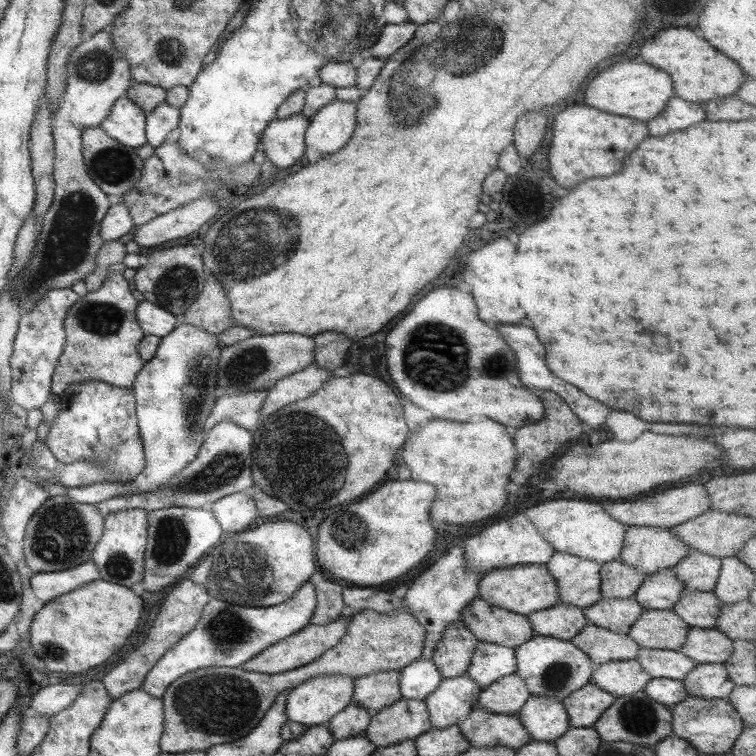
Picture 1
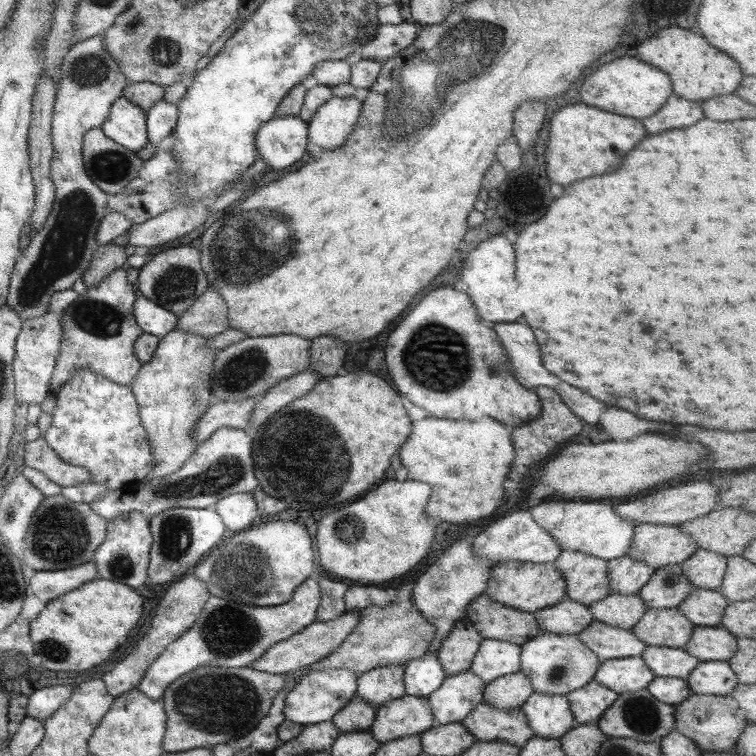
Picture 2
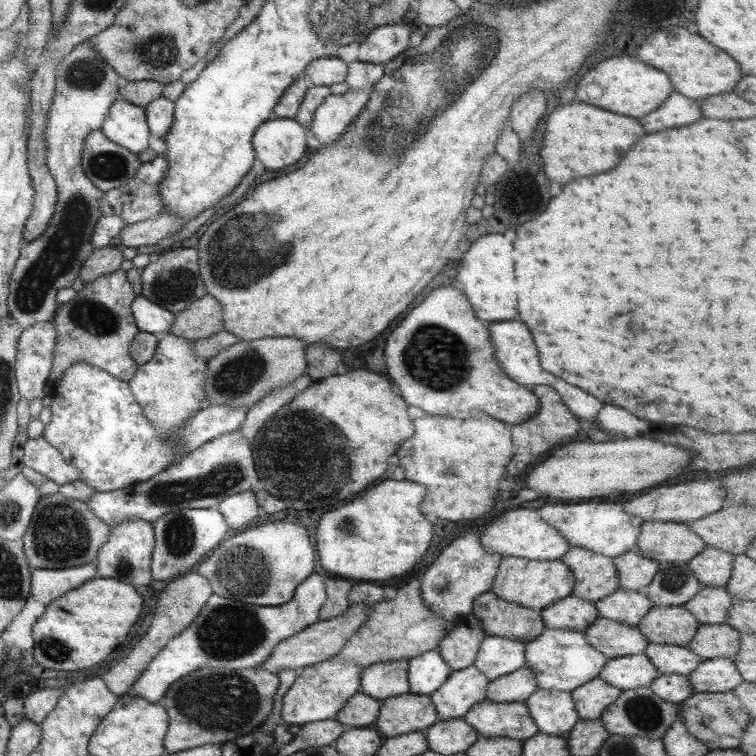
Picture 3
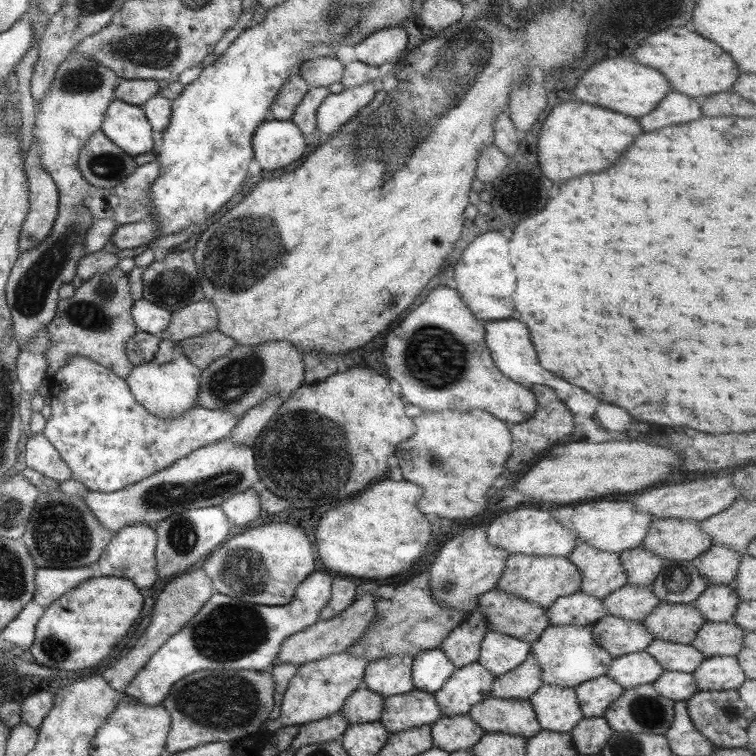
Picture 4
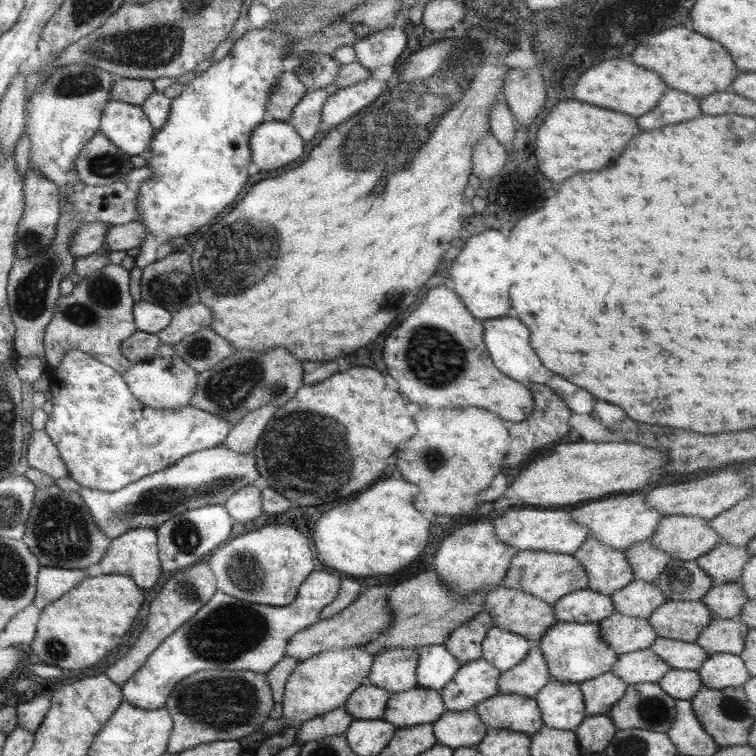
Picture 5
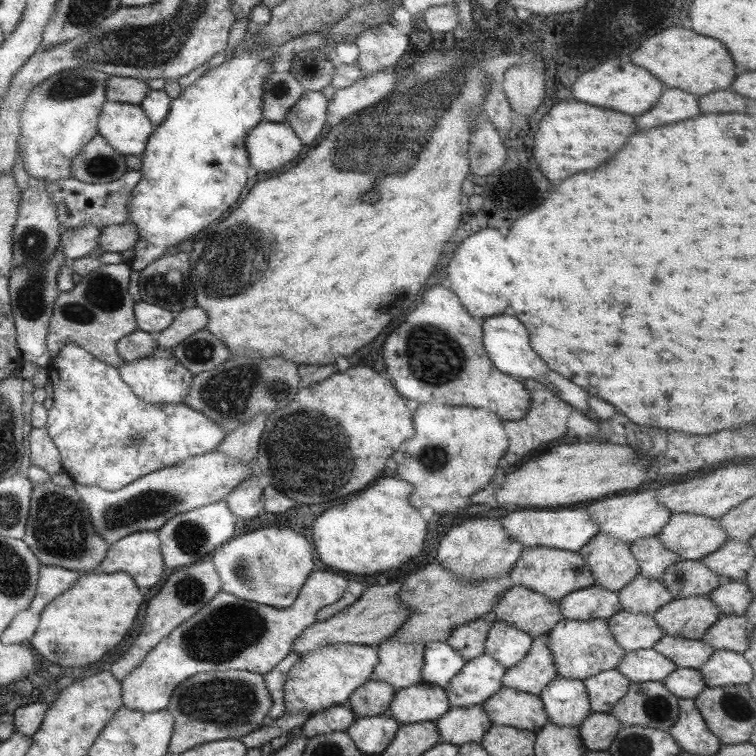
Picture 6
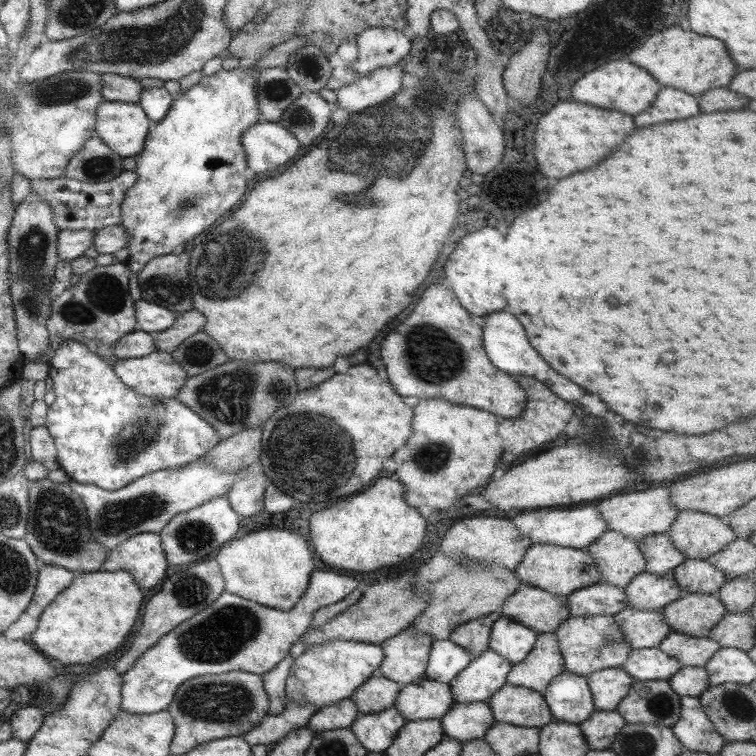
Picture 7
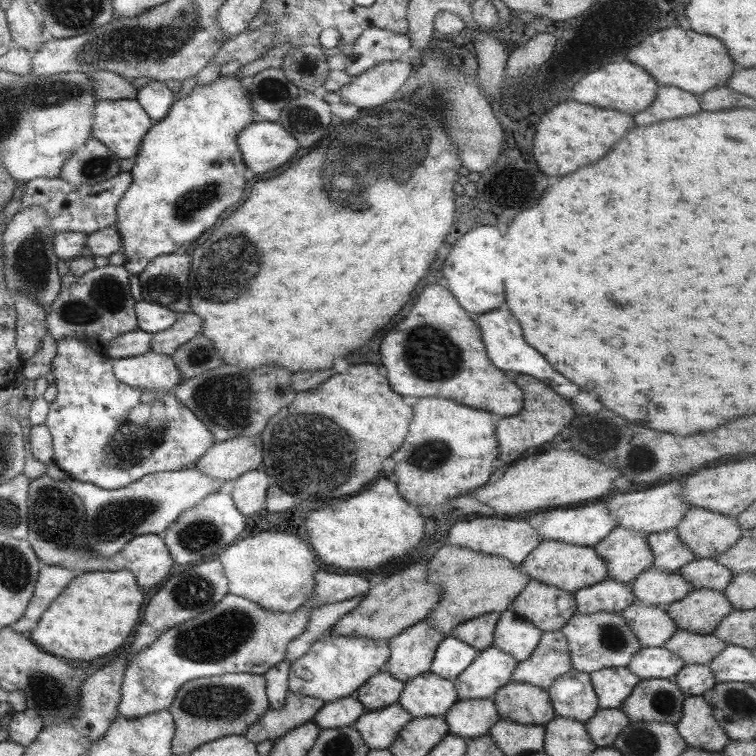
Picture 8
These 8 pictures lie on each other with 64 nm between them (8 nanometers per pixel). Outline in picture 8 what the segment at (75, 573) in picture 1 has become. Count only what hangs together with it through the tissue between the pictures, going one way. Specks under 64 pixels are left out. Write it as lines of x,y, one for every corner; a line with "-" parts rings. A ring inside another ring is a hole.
39,565
34,591
24,610
23,617
37,622
41,614
45,612
45,606
49,606
49,602
53,602
53,598
69,584
71,578
73,578
73,574
69,572
69,569

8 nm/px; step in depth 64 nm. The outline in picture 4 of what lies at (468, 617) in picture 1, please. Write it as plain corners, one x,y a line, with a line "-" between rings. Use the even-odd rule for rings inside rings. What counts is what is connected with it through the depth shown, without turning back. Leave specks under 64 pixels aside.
496,587
477,597
475,610
485,617
489,631
531,644
548,627
545,608

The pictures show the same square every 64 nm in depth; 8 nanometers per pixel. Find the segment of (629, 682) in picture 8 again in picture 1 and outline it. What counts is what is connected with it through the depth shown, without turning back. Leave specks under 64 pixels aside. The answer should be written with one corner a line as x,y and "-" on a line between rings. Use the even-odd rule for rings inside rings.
587,683
574,690
563,700
562,705
568,716
570,728
589,728
599,715
615,702
616,697

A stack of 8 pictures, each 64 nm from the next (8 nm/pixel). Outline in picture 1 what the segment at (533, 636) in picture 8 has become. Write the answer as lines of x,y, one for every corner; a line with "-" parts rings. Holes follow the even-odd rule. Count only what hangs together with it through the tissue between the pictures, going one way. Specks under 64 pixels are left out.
477,642
466,675
482,691
498,678
514,672
515,650
487,642

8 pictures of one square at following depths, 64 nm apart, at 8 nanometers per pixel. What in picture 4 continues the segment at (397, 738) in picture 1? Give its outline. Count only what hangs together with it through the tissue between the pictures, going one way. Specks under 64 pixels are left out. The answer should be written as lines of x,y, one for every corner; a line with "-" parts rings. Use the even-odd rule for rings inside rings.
413,689
405,694
384,697
378,721
386,732
393,734
432,725
441,716
432,693

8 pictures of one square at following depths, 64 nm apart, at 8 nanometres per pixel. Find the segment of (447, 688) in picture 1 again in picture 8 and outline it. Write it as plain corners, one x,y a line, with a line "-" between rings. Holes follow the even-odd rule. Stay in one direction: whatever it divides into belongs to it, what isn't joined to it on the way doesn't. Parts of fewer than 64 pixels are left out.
493,646
480,651
471,664
452,680
458,700
491,699
498,688
510,682
516,664
512,656

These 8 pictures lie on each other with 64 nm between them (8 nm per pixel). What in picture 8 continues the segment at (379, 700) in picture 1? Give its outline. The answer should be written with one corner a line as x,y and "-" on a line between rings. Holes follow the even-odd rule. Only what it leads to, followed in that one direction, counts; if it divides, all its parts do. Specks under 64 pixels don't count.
424,619
404,628
397,636
386,639
389,656
383,670
403,683
428,672
435,648
443,637

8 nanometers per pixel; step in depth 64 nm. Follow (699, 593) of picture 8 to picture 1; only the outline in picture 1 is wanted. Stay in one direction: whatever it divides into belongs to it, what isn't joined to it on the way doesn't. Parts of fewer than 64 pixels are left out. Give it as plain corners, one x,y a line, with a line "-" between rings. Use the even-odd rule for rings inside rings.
645,609
626,635
643,649
680,651
689,629
672,609

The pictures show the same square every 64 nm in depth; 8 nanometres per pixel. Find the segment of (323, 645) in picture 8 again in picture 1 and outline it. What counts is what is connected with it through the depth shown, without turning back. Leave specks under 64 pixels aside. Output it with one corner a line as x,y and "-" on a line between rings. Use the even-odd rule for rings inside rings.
343,674
314,676
292,688
285,701
285,714
291,722
305,727
328,723
329,719
352,703
353,678

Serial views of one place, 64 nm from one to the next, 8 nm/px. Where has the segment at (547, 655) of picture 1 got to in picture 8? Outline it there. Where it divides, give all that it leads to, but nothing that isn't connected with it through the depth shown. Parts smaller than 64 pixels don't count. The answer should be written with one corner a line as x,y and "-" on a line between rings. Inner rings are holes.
597,612
595,614
573,614
560,628
567,641
571,669
589,674
604,668
625,667
639,645
618,613

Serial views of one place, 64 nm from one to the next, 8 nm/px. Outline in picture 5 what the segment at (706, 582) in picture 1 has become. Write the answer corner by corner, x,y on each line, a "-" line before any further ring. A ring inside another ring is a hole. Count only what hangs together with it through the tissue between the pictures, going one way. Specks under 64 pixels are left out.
719,540
709,552
693,561
712,580
713,586
716,586
736,582
742,566
750,556
746,548
731,546

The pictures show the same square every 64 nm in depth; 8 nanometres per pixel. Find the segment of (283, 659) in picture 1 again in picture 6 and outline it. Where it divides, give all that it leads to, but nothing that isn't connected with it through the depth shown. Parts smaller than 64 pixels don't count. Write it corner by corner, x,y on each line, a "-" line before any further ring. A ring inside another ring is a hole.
395,582
365,587
353,604
346,606
324,621
310,624
304,631
301,631
292,640
290,653
299,657
317,648
321,649
327,645
337,644
376,647
381,640
394,633
394,630
397,630
397,627
403,620
406,620
408,615
408,608
402,606
396,596
399,587
400,584

